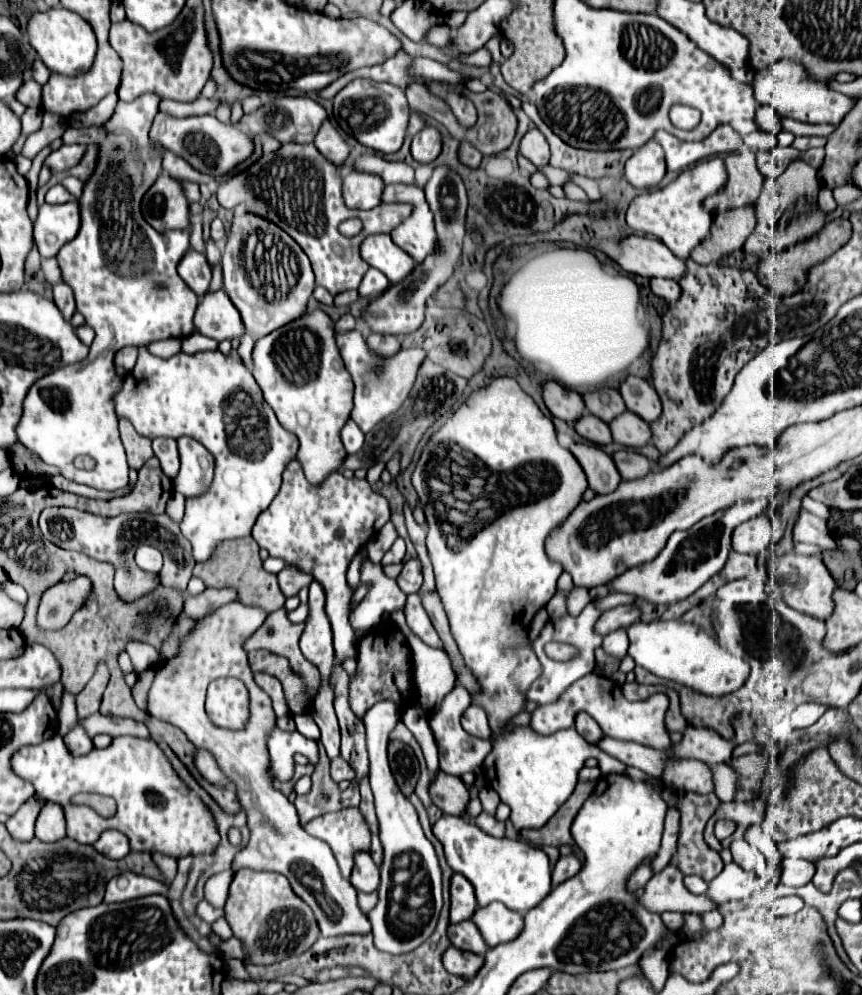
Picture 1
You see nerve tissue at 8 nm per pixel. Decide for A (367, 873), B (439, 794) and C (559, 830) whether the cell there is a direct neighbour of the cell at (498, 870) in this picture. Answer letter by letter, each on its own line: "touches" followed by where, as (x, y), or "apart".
A: apart
B: touches (453, 815)
C: touches (530, 843)

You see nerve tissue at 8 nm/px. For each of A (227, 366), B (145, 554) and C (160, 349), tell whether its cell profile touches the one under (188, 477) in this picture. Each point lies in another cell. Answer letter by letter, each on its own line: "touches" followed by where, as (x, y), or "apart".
A: touches (212, 457)
B: apart
C: apart

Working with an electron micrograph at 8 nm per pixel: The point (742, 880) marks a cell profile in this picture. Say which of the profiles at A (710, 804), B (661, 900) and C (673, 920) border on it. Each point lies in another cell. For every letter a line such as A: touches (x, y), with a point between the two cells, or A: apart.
A: touches (718, 874)
B: touches (713, 899)
C: apart

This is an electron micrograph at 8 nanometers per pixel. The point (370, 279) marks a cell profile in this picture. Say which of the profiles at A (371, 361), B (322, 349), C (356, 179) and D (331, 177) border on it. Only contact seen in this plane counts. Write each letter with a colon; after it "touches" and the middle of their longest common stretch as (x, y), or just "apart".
A: apart
B: apart
C: apart
D: touches (362, 278)

